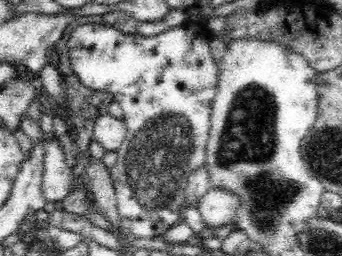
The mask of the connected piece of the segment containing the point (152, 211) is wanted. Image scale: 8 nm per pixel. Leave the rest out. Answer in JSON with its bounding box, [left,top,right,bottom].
[68,23,219,240]

